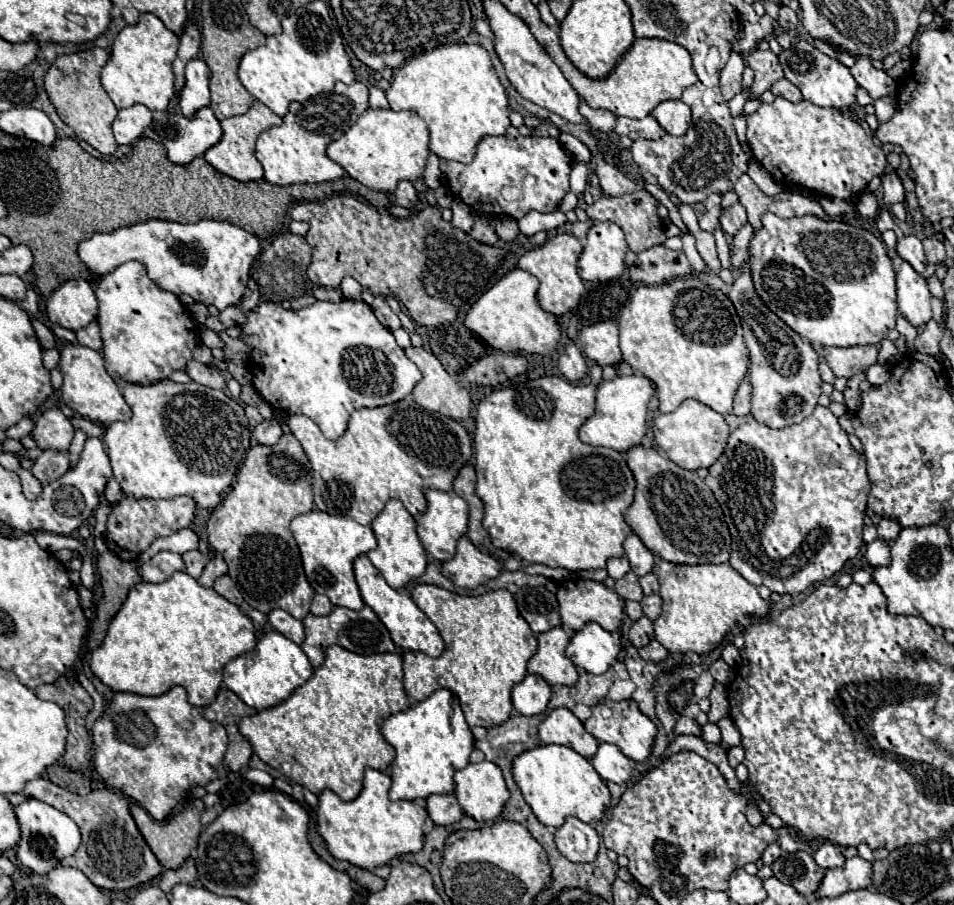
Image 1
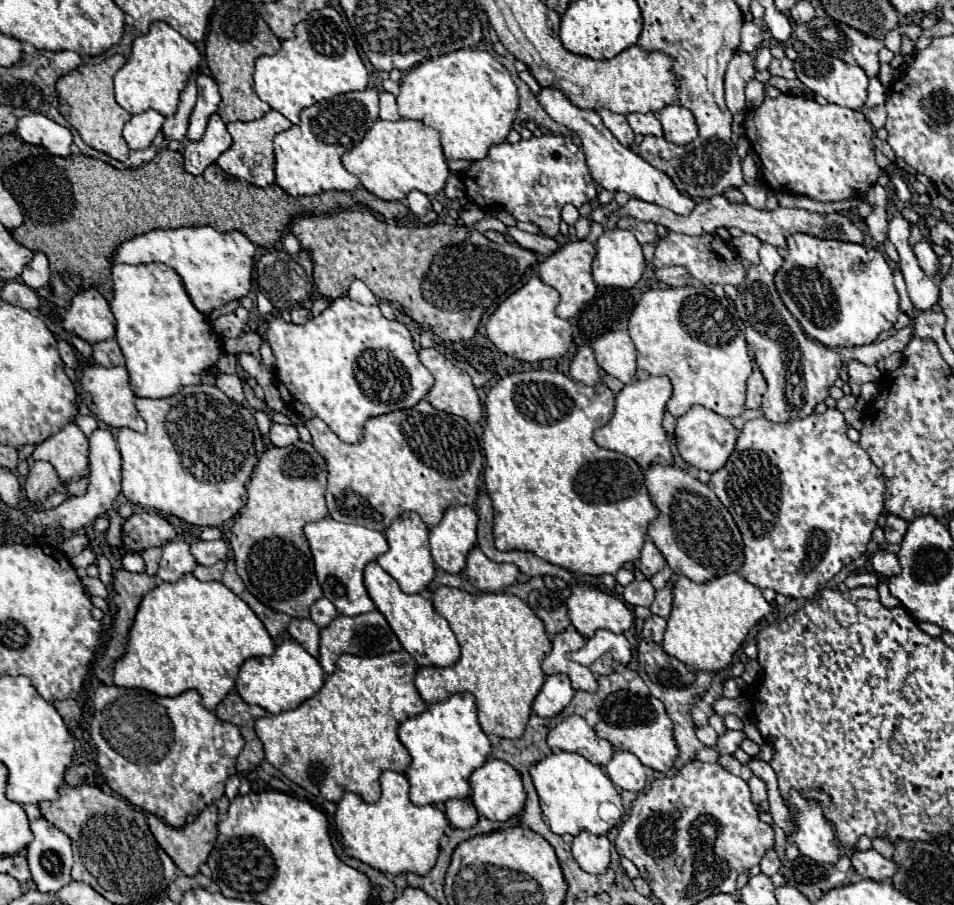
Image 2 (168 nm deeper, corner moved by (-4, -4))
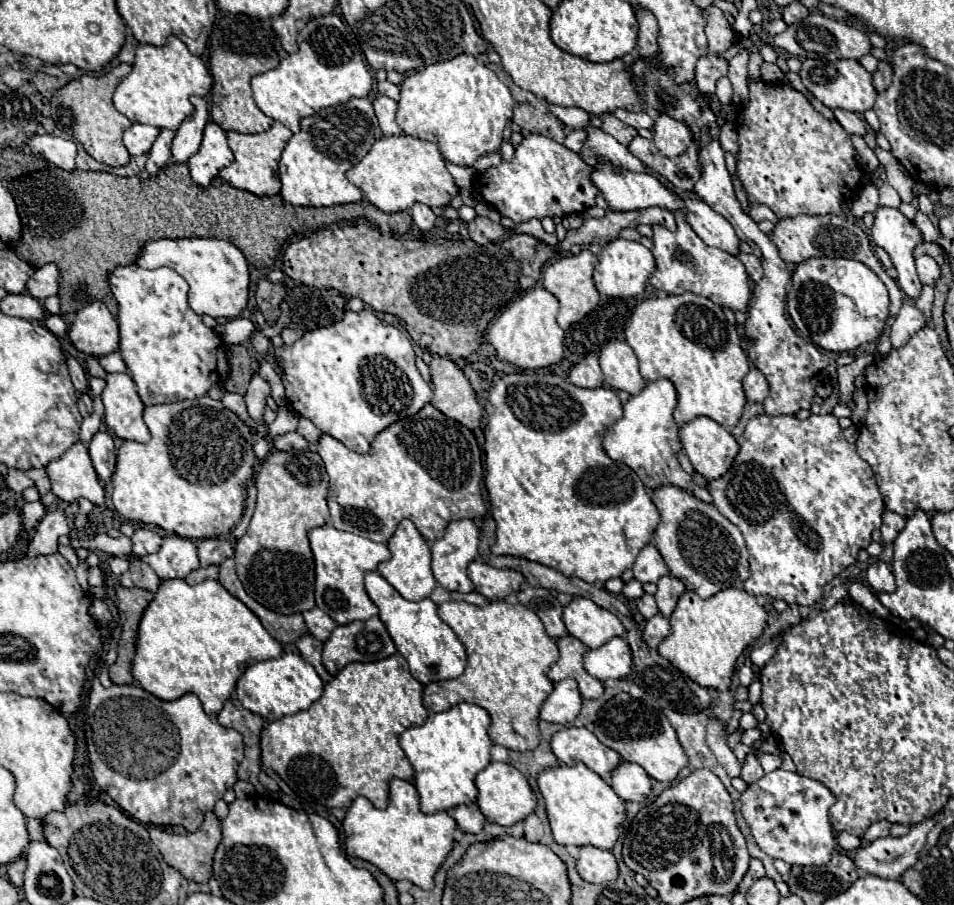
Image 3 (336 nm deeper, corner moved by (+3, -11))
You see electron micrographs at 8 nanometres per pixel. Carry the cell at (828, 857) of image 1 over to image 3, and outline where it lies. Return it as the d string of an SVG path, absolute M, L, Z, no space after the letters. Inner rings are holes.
M776 769L766 773L754 785L748 785L746 793L740 795L740 801L740 811L764 853L774 859L784 859L790 865L828 865L828 859L836 849L828 809L836 799L822 783Z

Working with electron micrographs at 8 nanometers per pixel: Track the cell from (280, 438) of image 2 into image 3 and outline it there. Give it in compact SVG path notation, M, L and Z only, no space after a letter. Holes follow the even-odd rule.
M284 433L284 435L278 435L272 439L272 445L274 449L278 451L292 451L292 449L306 449L308 443L304 437L300 437L298 433Z

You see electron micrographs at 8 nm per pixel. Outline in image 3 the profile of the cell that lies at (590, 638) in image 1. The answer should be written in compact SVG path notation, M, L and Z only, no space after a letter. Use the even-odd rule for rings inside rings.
M614 637L598 649L588 649L584 653L584 669L600 681L622 679L630 673L632 653L622 637Z

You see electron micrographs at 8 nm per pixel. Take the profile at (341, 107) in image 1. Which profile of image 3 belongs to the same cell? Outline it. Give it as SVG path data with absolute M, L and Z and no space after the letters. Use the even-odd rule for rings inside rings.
M350 99L344 105L322 109L312 117L304 117L300 127L300 133L292 135L286 143L278 165L282 199L300 207L328 207L360 201L362 191L352 185L344 173L382 137L370 99Z

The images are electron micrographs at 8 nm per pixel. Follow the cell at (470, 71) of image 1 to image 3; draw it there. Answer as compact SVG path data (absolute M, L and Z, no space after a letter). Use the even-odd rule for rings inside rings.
M462 53L450 61L434 63L424 67L422 71L416 71L408 75L400 83L400 101L396 111L396 123L402 127L406 135L426 139L426 141L438 141L438 149L442 157L454 165L474 165L474 161L486 153L494 153L500 149L502 143L502 131L512 119L512 107L514 99L510 95L510 89L498 79L498 75L488 69L486 65L478 63L470 53Z

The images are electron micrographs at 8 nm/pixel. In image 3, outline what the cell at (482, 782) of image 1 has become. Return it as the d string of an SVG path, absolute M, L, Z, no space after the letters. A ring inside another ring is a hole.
M490 763L476 775L476 789L478 789L478 807L484 811L484 817L496 825L514 825L528 817L536 807L536 797L530 791L526 777L508 763Z

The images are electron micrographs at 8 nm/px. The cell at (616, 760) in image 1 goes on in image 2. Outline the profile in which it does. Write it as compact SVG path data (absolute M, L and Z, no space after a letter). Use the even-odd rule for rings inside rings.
M615 752L607 764L607 774L615 786L631 792L641 792L647 784L645 766L631 752Z

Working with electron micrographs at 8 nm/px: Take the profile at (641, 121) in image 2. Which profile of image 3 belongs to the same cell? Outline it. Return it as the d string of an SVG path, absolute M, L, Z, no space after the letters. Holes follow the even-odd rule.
M616 109L614 115L616 115L622 123L626 123L626 125L630 125L630 127L634 127L634 129L652 129L652 125L654 125L652 117L650 117L648 113L644 113L644 111L632 113L632 111L626 111L626 109Z

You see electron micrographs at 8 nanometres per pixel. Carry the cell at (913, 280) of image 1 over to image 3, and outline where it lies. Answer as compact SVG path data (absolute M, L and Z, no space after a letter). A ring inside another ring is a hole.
M884 207L884 209L876 209L874 225L870 233L872 233L872 241L882 249L886 249L886 253L890 255L890 261L898 271L896 277L898 287L912 301L916 301L922 291L922 283L916 275L914 257L912 257L914 245L922 241L922 235L918 233L916 225L910 219L906 219L898 209Z

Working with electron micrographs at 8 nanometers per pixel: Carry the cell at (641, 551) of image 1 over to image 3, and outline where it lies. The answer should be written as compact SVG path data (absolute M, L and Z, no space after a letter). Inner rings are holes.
M652 543L640 551L632 571L640 583L656 583L662 575L668 575L668 567Z

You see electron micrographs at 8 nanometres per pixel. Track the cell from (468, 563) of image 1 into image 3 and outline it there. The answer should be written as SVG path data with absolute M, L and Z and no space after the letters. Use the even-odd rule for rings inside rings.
M478 559L468 565L468 577L474 583L474 591L486 599L504 599L516 593L524 581L524 575L518 571L496 569Z

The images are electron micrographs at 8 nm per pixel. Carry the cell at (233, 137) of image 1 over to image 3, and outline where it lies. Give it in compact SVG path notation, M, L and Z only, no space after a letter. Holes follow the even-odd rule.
M276 121L268 131L262 131L262 133L242 135L236 131L228 131L226 137L228 137L228 147L234 153L234 163L224 167L220 171L220 177L232 187L250 191L254 195L276 195L280 191L278 159L282 155L282 149L286 147L286 141L292 137L292 131Z

